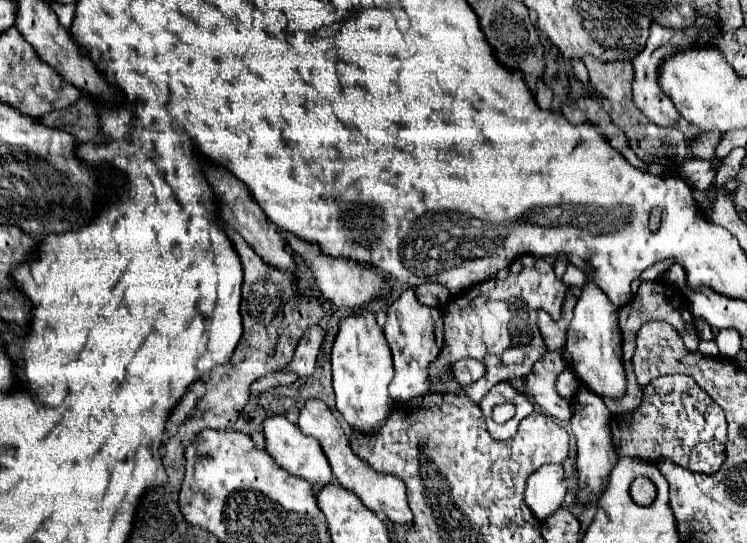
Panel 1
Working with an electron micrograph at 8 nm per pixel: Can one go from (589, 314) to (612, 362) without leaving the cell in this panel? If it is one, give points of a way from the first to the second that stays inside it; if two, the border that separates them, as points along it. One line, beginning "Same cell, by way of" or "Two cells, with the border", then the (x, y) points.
Same cell, by way of (601, 367)

